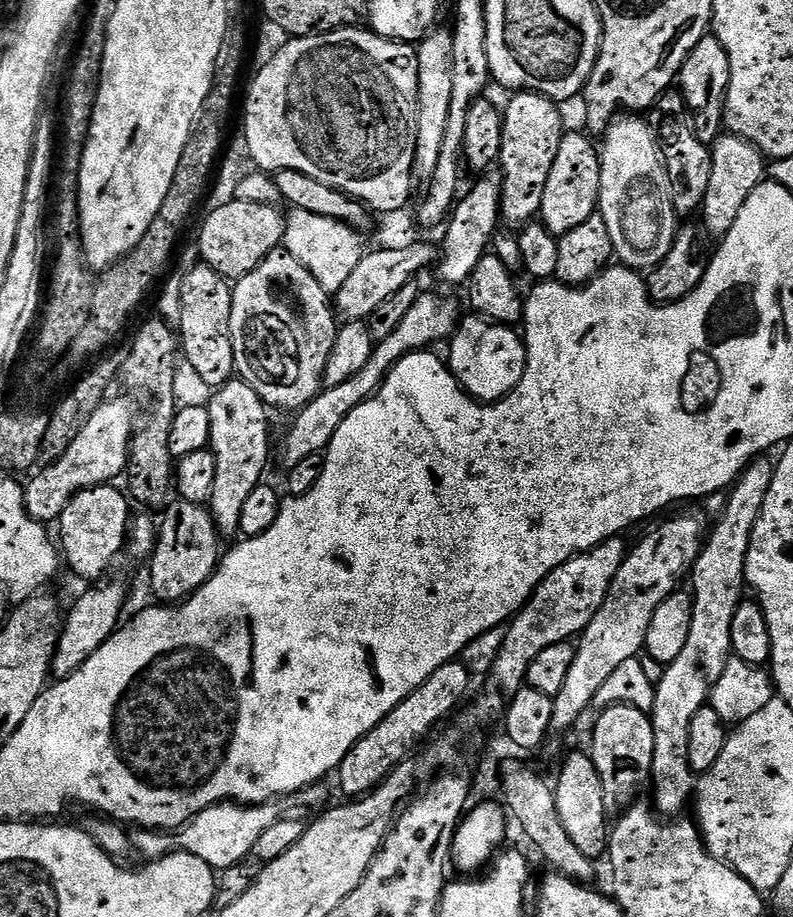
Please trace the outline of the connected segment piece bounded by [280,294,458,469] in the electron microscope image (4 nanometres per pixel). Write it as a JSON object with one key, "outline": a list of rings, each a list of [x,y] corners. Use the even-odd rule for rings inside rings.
{"outline":[[[421,294],[416,297],[414,306],[406,313],[406,318],[402,318],[402,323],[398,325],[398,330],[390,334],[390,338],[382,338],[373,347],[370,354],[370,362],[354,374],[354,378],[349,378],[347,382],[342,382],[342,386],[333,388],[324,388],[320,395],[314,399],[305,408],[299,409],[292,420],[292,425],[288,428],[288,433],[284,436],[284,445],[280,448],[280,460],[284,463],[285,469],[290,469],[302,458],[319,456],[327,449],[328,444],[334,438],[338,426],[362,402],[366,402],[370,397],[380,389],[380,383],[388,375],[390,369],[402,359],[403,356],[409,356],[411,352],[422,352],[431,349],[432,344],[439,340],[447,341],[452,333],[458,327],[458,315],[456,316],[456,304],[452,300],[443,300],[440,296],[427,296]]]}

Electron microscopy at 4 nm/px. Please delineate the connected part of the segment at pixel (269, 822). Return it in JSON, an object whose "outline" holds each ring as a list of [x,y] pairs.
{"outline":[[[225,802],[223,804],[211,804],[206,810],[202,810],[193,818],[189,824],[185,824],[179,829],[178,834],[153,834],[148,830],[136,830],[131,833],[132,847],[137,853],[145,852],[148,858],[159,858],[167,856],[169,852],[189,852],[198,858],[202,858],[202,862],[206,862],[213,870],[229,868],[235,864],[239,864],[241,860],[247,860],[253,855],[258,838],[262,838],[262,834],[266,834],[266,830],[270,830],[270,826],[274,826],[274,822],[281,819],[282,812],[276,809],[275,803],[266,804],[238,804],[235,802]]]}

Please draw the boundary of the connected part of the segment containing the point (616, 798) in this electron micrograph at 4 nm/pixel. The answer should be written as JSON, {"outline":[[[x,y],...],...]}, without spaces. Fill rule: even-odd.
{"outline":[[[615,704],[603,709],[599,715],[592,732],[590,755],[602,778],[609,813],[616,814],[639,797],[636,795],[640,792],[640,784],[649,783],[654,762],[654,726],[651,715],[632,704]]]}

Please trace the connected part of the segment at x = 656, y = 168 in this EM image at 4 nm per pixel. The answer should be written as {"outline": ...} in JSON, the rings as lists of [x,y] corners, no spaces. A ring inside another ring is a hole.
{"outline":[[[617,119],[602,136],[604,148],[602,144],[599,149],[602,186],[598,214],[606,218],[615,259],[626,268],[651,270],[670,254],[670,246],[678,231],[678,217],[672,205],[668,167],[664,165],[657,133],[651,132],[640,121],[643,119],[624,119],[628,120]]]}

